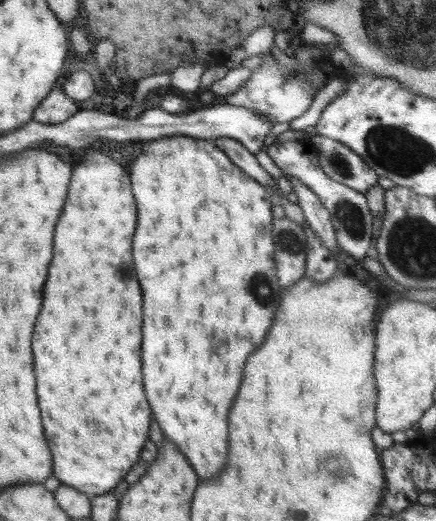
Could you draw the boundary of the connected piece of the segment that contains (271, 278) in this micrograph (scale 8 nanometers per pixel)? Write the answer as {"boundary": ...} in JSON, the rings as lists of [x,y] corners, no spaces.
{"boundary":[[[172,135],[150,141],[150,143],[146,143],[146,140],[136,142],[138,142],[137,152],[133,155],[128,169],[130,169],[130,179],[132,179],[132,193],[138,205],[138,225],[136,225],[136,235],[132,243],[132,249],[134,249],[132,253],[134,253],[134,267],[136,267],[138,281],[140,281],[142,295],[144,295],[144,327],[142,327],[142,363],[144,363],[142,373],[146,381],[144,391],[148,395],[154,421],[158,421],[158,425],[162,427],[164,437],[168,441],[182,445],[180,451],[192,461],[190,465],[198,473],[198,479],[212,479],[212,477],[218,477],[216,473],[222,471],[226,463],[228,411],[230,411],[228,407],[232,407],[236,391],[242,385],[244,363],[248,355],[252,355],[264,343],[264,337],[273,324],[272,319],[275,318],[283,294],[277,278],[274,259],[272,211],[275,201],[273,195],[269,195],[261,183],[236,167],[228,156],[214,145],[212,140]]]}

